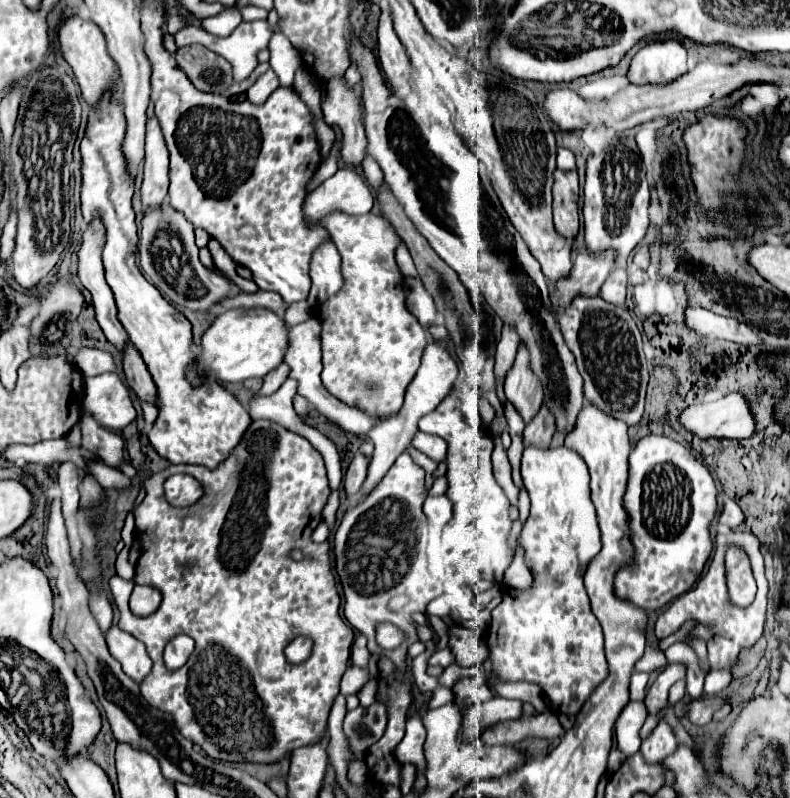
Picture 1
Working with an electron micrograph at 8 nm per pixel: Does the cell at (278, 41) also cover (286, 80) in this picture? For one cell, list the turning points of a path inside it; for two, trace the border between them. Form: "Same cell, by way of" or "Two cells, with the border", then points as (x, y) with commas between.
Same cell, by way of (280, 61)

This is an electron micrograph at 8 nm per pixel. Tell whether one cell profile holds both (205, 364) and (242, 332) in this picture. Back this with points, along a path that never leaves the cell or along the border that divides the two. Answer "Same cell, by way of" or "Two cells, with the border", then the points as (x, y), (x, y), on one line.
Same cell, by way of (208, 359)

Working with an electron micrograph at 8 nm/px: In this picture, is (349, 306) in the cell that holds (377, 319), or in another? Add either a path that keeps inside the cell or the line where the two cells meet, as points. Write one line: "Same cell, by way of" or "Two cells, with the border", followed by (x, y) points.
Same cell, by way of (366, 307)

